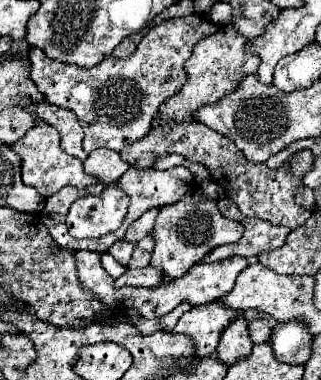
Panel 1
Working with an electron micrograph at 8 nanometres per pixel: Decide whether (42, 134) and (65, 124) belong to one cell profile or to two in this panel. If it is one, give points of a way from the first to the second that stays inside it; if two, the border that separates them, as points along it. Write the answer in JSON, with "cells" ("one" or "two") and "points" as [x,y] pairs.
{"cells":"two","points":[[38,121],[44,121],[46,124],[54,127],[59,132],[62,150],[65,150],[67,155],[74,156],[79,161],[84,162]]}

